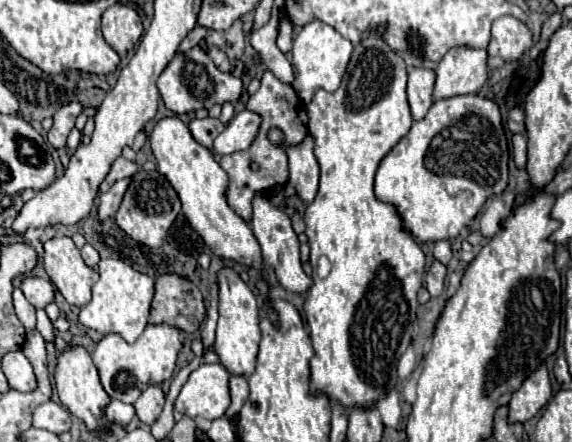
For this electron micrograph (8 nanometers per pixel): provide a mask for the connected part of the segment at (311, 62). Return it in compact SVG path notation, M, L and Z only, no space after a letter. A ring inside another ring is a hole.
M318 19L306 23L296 33L294 47L292 47L292 65L296 69L296 79L294 79L292 87L296 89L298 97L304 103L310 103L312 95L318 89L336 91L340 87L340 81L342 81L344 71L346 71L350 55L352 55L352 43L348 39L344 39L334 27L318 21Z

